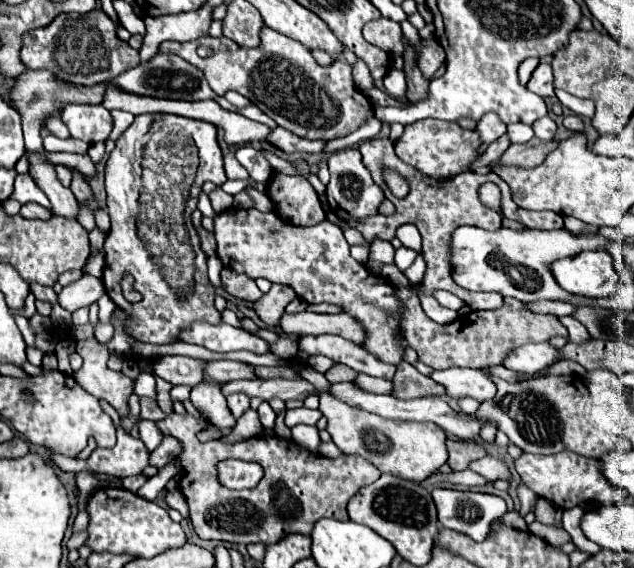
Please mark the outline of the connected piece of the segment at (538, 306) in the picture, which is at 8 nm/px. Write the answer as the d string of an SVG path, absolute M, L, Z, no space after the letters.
M535 301L535 303L531 303L531 309L535 311L535 313L555 313L557 317L561 317L561 315L573 315L575 311L575 307L573 305L569 305L569 303L561 303L561 301Z

